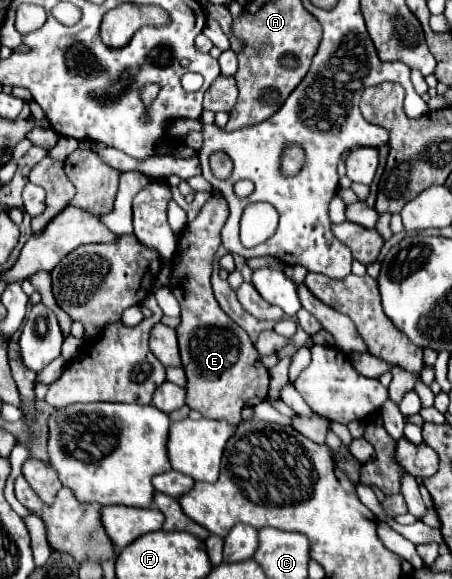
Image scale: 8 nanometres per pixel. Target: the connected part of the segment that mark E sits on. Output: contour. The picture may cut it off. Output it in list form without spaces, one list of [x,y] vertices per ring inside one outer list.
[[[211,195],[205,205],[201,207],[197,219],[189,223],[179,239],[177,247],[177,259],[173,263],[173,275],[171,275],[171,291],[181,303],[181,325],[177,327],[177,339],[179,339],[179,351],[181,351],[181,367],[187,375],[187,405],[195,411],[199,411],[205,419],[223,419],[231,423],[233,427],[241,423],[241,409],[253,407],[267,399],[269,389],[269,373],[261,365],[261,357],[257,349],[253,347],[249,335],[233,323],[219,307],[219,303],[213,297],[211,291],[211,261],[221,245],[219,231],[223,229],[223,223],[227,221],[227,201],[221,195]]]

